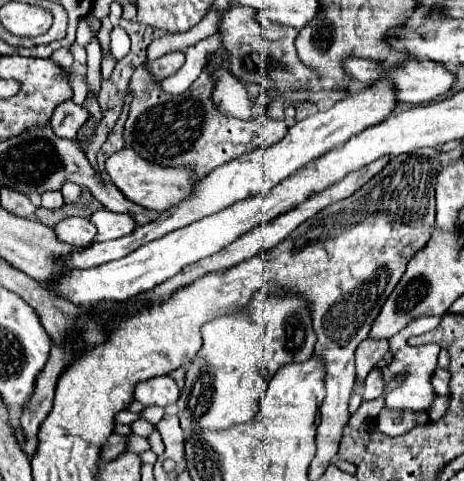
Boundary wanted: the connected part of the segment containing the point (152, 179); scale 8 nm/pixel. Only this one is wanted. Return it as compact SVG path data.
M122 148L120 152L112 154L106 160L106 172L128 200L156 212L164 212L168 210L168 206L176 206L180 198L188 198L188 194L192 194L192 182L198 182L196 174L192 174L192 166L168 168L168 166L152 164L140 158L132 148Z

